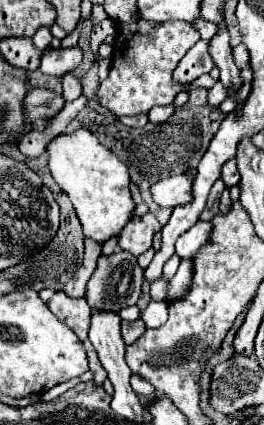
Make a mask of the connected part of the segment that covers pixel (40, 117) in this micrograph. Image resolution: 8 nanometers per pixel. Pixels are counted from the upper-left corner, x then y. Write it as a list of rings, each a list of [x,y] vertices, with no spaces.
[[[33,89],[23,99],[25,119],[33,121],[35,129],[43,129],[63,109],[63,105],[65,105],[63,95],[57,95],[49,89]]]

